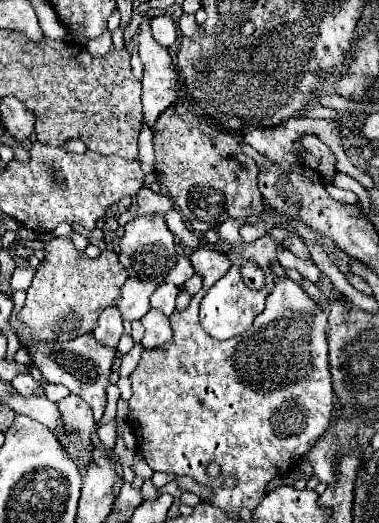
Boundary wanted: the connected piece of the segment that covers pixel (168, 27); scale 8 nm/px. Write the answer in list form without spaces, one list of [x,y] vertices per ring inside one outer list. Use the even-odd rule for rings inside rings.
[[[160,16],[160,18],[152,18],[152,34],[154,38],[164,44],[166,48],[172,48],[178,34],[176,34],[176,24],[172,18],[166,18],[166,16]]]

